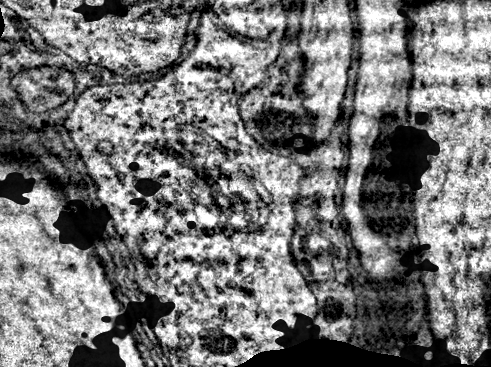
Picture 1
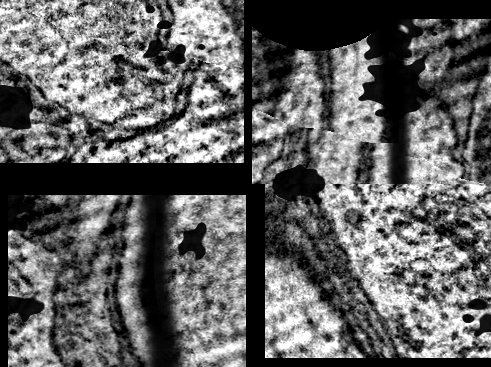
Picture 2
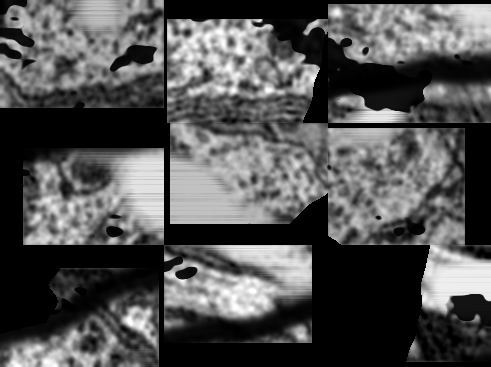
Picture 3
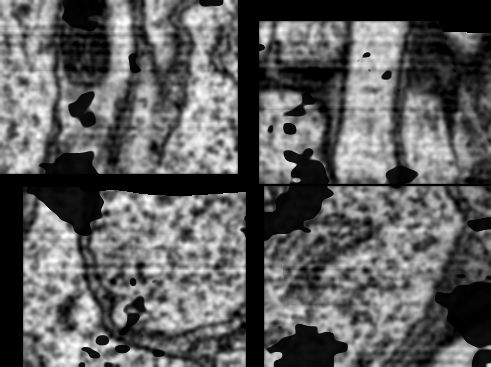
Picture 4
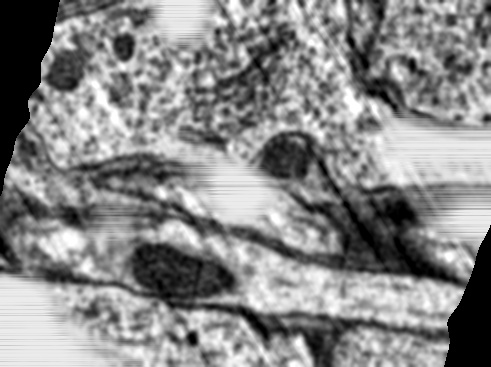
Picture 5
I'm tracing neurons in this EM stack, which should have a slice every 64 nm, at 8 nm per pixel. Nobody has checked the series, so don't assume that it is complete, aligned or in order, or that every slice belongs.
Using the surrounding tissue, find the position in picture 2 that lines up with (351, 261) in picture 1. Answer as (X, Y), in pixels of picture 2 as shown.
(129, 356)

